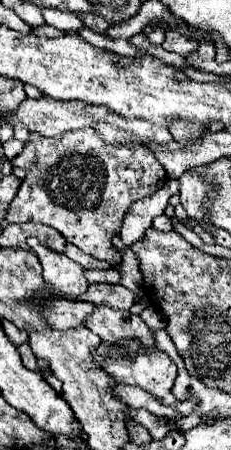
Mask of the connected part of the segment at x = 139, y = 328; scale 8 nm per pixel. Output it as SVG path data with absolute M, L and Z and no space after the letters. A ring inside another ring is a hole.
M105 303L95 305L93 313L89 313L85 319L85 327L105 341L115 341L117 337L135 337L141 339L145 347L153 347L151 329L141 317L131 315L129 311L113 309Z

